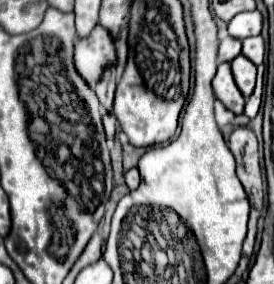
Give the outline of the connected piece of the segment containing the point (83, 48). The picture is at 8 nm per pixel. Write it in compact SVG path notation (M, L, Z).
M100 23L90 31L88 37L76 37L74 45L74 65L76 73L88 81L90 87L94 87L102 71L110 65L118 65L116 61L116 45L108 29L104 29Z

